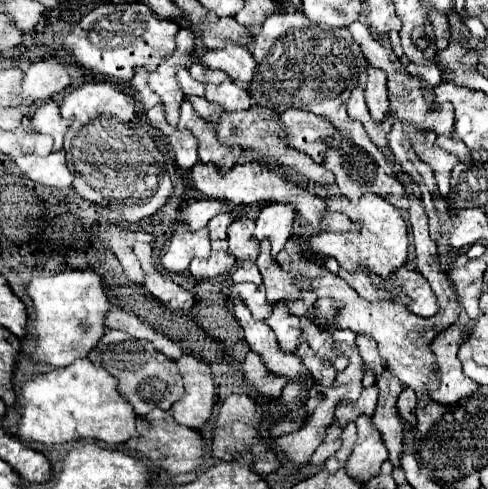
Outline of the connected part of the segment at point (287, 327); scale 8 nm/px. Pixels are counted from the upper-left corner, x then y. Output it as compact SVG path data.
M279 304L273 312L271 318L265 320L273 332L277 334L277 340L279 344L289 352L289 350L297 350L299 346L299 336L301 336L301 330L299 330L299 316L293 316L289 314L289 310L285 308L285 304Z

